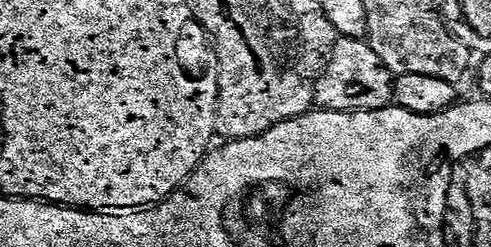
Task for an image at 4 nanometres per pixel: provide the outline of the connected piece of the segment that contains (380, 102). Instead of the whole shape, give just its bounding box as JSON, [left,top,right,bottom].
[315,36,394,110]

